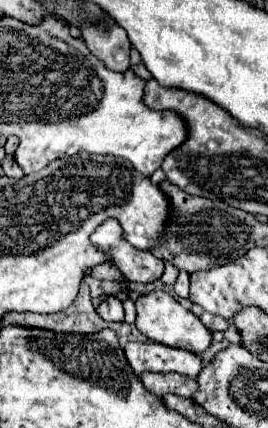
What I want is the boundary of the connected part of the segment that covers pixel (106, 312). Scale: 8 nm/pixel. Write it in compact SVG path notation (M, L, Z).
M109 295L99 307L97 313L101 319L105 321L123 321L123 305L119 299L115 299L113 295Z

